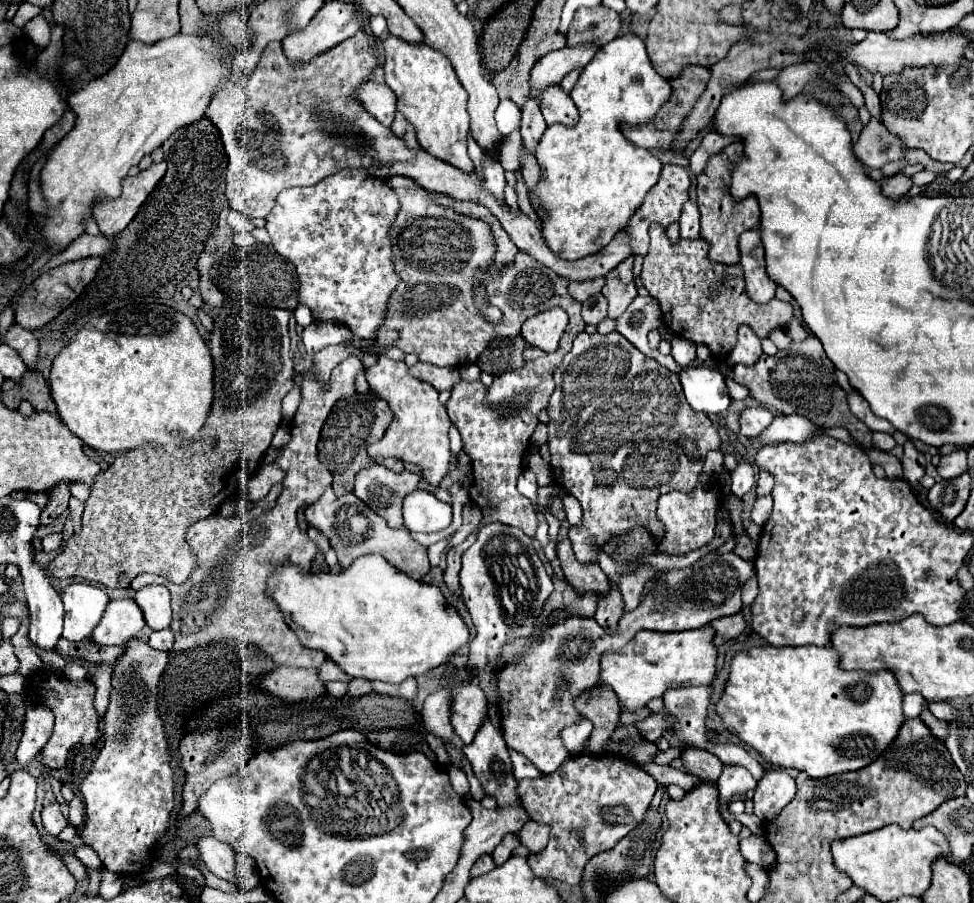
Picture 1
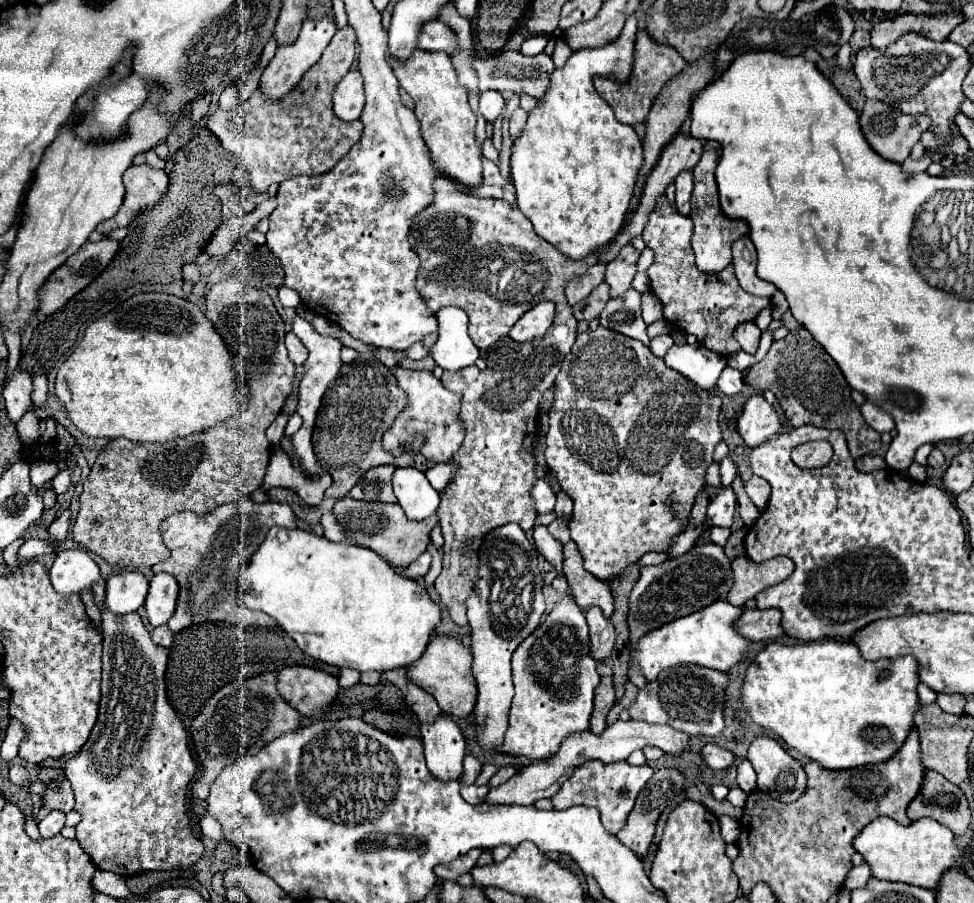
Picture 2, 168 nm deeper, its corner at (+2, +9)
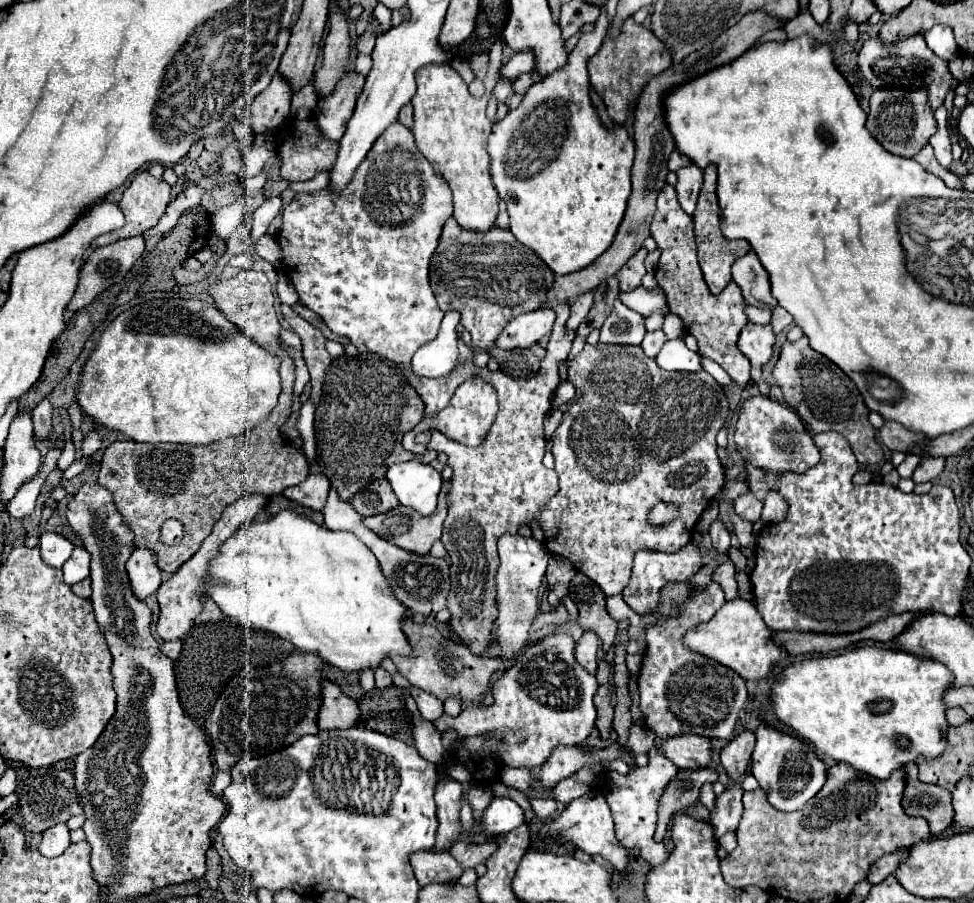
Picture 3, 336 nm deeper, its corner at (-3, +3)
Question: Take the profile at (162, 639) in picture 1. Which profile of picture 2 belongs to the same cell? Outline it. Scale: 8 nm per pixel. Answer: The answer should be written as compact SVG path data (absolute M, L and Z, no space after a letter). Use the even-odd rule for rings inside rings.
M165 624L165 626L157 626L157 628L153 628L153 630L151 630L151 638L153 638L155 644L169 648L169 646L171 646L171 640L173 640L173 634L171 634L169 626Z

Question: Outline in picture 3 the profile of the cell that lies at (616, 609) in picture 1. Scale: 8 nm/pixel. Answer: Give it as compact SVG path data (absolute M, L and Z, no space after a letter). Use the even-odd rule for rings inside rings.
M584 632L582 638L576 642L576 662L590 674L596 674L598 668L596 648L598 648L598 636L594 636L592 632Z

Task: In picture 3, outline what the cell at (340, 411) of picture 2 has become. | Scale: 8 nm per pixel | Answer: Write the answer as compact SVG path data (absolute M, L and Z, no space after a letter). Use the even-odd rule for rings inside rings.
M372 352L332 358L322 386L322 400L316 408L314 430L320 470L342 500L348 502L368 482L384 478L392 464L414 458L430 464L436 458L436 452L412 454L402 448L402 436L424 418L424 408L420 394L396 362Z

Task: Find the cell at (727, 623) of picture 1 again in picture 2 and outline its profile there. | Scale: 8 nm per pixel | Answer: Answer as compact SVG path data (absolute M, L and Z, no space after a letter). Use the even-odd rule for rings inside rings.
M743 608L741 616L735 620L735 630L747 640L775 640L783 636L779 626L779 610L749 610Z

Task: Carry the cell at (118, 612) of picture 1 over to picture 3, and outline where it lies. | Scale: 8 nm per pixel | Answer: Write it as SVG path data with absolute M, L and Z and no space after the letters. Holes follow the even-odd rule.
M136 548L126 562L130 586L140 600L146 600L162 584L160 568L156 564L156 554L150 548Z

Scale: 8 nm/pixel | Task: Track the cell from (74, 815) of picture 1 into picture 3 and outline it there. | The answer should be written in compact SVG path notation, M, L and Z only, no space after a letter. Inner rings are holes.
M20 766L16 768L16 796L18 804L22 808L24 824L22 828L30 834L42 834L50 826L56 826L58 822L66 822L68 818L82 814L82 806L78 802L78 794L74 790L74 778L66 770L58 770L54 766L44 768L30 768Z

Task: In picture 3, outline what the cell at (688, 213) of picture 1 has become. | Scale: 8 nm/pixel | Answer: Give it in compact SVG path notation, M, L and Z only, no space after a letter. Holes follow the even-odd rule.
M686 166L676 172L678 184L676 184L676 194L682 210L686 214L692 214L696 208L698 192L702 188L702 170L696 166Z

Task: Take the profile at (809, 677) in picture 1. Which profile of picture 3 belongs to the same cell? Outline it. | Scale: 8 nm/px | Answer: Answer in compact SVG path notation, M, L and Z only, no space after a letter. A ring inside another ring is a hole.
M862 646L862 648L852 648L852 650L844 650L842 654L838 656L824 656L824 658L810 658L810 660L804 660L800 664L792 664L788 666L780 678L774 682L772 686L772 708L774 708L774 714L778 716L780 722L792 726L800 738L808 740L810 746L818 752L818 754L824 754L824 756L830 756L838 762L846 762L850 766L854 766L856 770L862 770L866 774L872 774L874 778L888 778L890 772L902 768L906 762L914 762L918 758L924 758L924 760L934 760L938 756L942 756L944 748L946 748L946 742L944 736L946 736L946 730L948 730L948 720L946 720L946 702L944 702L944 694L946 690L950 690L954 684L954 674L940 662L936 660L928 660L928 658L920 658L920 656L914 656L910 652L904 652L904 650L890 650L890 648L876 648L876 646Z

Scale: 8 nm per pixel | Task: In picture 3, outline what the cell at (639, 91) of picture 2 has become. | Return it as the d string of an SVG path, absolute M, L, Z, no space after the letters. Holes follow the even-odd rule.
M630 16L622 22L620 34L616 38L610 36L610 26L608 26L608 32L604 36L600 50L588 60L588 76L590 76L590 84L594 86L594 90L602 96L608 116L616 124L624 124L632 102L636 102L646 82L652 76L664 72L670 64L672 64L672 58L668 50L652 34L652 30L644 28L642 24L636 24L634 18Z

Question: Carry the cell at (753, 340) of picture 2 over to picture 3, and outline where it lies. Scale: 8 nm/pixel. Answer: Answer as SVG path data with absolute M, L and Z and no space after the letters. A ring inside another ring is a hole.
M748 322L742 332L740 332L740 340L738 340L738 348L744 352L744 356L750 360L752 364L752 380L758 384L760 392L766 396L766 388L768 384L762 380L762 366L772 358L774 352L774 342L776 342L776 334L772 332L770 324L752 324Z

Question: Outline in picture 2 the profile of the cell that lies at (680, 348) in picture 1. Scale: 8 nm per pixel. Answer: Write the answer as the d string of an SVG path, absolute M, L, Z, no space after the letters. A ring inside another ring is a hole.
M667 334L667 336L659 336L659 338L653 338L651 340L651 352L655 354L655 356L665 356L667 354L667 350L671 348L675 344L675 340Z

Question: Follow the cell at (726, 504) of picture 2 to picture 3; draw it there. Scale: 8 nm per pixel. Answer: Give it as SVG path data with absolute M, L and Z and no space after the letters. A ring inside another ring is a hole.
M716 520L716 522L710 526L710 532L708 532L708 534L710 534L710 538L712 538L714 550L720 552L720 554L724 554L724 556L728 556L728 550L730 550L730 532L726 530L726 526Z

